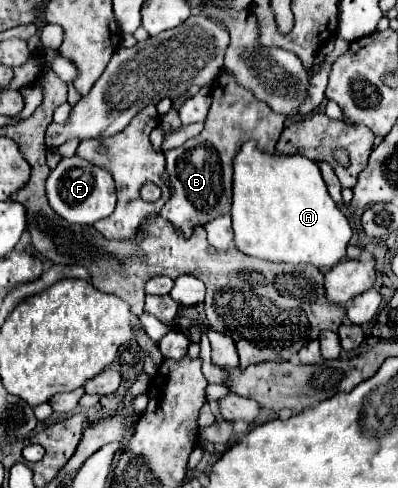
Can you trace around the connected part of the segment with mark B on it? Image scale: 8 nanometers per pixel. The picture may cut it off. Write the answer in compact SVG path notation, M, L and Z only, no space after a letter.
M221 73L213 83L213 105L209 109L205 129L197 137L185 141L181 147L165 151L173 193L159 215L189 235L193 233L195 225L205 225L213 217L229 213L233 175L231 161L237 155L237 149L245 141L255 139L261 151L273 153L285 121L287 115L275 113L265 101L257 99L253 93L249 93L249 89L241 87L231 73Z

